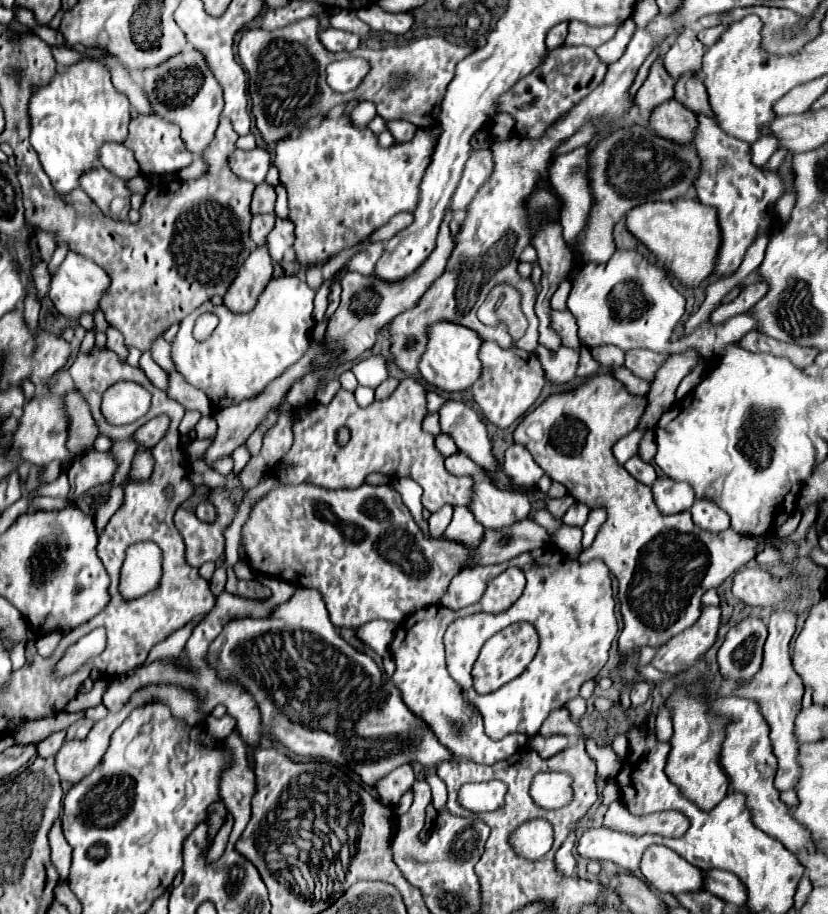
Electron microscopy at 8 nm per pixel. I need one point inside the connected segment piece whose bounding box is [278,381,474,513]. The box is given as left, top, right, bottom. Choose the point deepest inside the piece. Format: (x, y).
(387, 437)

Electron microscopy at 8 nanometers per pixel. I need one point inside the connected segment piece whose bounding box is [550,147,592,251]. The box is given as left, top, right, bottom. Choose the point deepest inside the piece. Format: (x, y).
(569, 172)

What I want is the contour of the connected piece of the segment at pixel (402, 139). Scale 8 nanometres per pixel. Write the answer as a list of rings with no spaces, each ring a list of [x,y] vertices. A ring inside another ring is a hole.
[[[396,121],[396,123],[388,123],[390,133],[394,135],[396,143],[408,143],[414,135],[416,135],[416,127],[412,123],[406,121]]]

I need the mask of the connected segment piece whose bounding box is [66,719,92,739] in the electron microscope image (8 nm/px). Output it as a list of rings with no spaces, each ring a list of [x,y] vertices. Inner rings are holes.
[[[80,719],[78,723],[74,723],[74,731],[72,731],[72,727],[68,727],[66,729],[66,733],[70,735],[70,737],[84,737],[88,731],[90,731],[90,727],[92,727],[92,721],[88,721],[88,719]],[[74,733],[74,735],[72,735]]]

